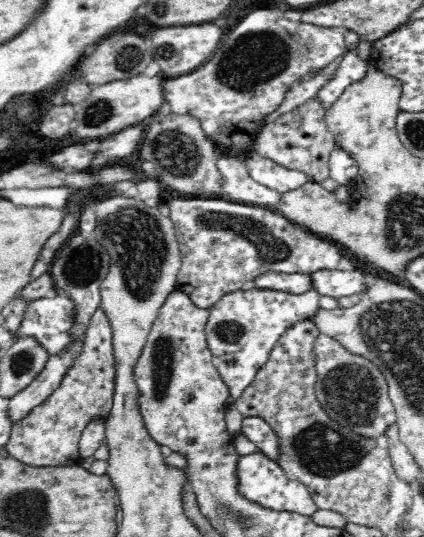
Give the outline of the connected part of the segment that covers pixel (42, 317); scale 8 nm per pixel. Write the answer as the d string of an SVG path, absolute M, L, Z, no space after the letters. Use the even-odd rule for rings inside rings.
M55 293L33 300L25 308L17 336L34 335L53 355L69 341L68 329L73 323L73 302Z

